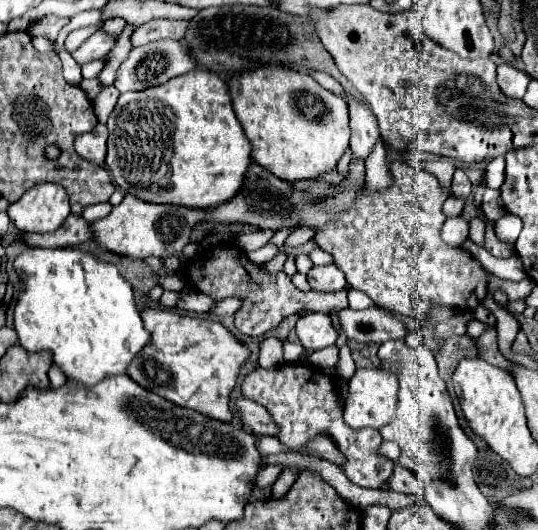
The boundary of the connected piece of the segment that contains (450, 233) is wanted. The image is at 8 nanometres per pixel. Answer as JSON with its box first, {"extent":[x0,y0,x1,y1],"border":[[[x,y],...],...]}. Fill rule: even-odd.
{"extent":[441,216,469,246],"border":[[[457,216],[457,218],[447,218],[443,228],[441,228],[441,238],[451,244],[451,246],[461,246],[469,236],[469,220]]]}

